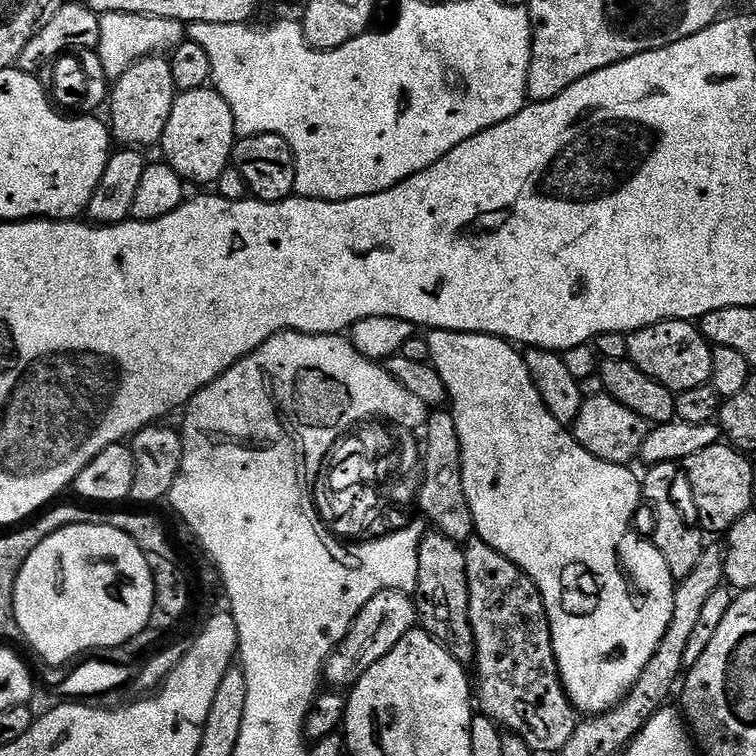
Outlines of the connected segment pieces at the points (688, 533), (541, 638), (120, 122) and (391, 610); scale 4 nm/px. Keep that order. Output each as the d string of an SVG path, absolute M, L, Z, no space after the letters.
M662 462L649 467L640 480L640 506L634 517L635 527L641 536L651 540L652 545L666 558L666 566L670 566L672 579L679 582L698 566L698 558L702 558L706 547L705 533L699 527L690 525L684 521L678 505L672 501L672 487L678 480L678 468L675 463Z
M473 538L463 545L466 558L466 582L470 594L468 621L476 643L474 669L474 696L478 708L493 724L517 736L532 748L533 753L559 754L570 742L578 723L578 713L564 692L556 655L552 645L552 631L538 586L510 558L498 554L485 540Z
M163 55L147 56L134 62L134 66L119 76L110 88L106 112L112 115L110 135L113 141L126 148L155 149L166 130L166 122L170 122L170 110L177 95L174 74L170 74L170 63Z
M386 590L374 594L370 602L358 614L358 618L350 626L346 638L330 654L330 658L324 663L323 679L328 680L333 689L344 690L358 682L374 662L382 662L390 650L400 646L402 638L417 627L415 599L407 592L398 590Z

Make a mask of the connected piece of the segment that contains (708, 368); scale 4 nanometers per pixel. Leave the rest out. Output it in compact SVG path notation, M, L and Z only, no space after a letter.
M663 320L628 336L628 358L646 378L654 378L674 393L694 390L707 385L712 379L713 345L700 333L691 320Z

